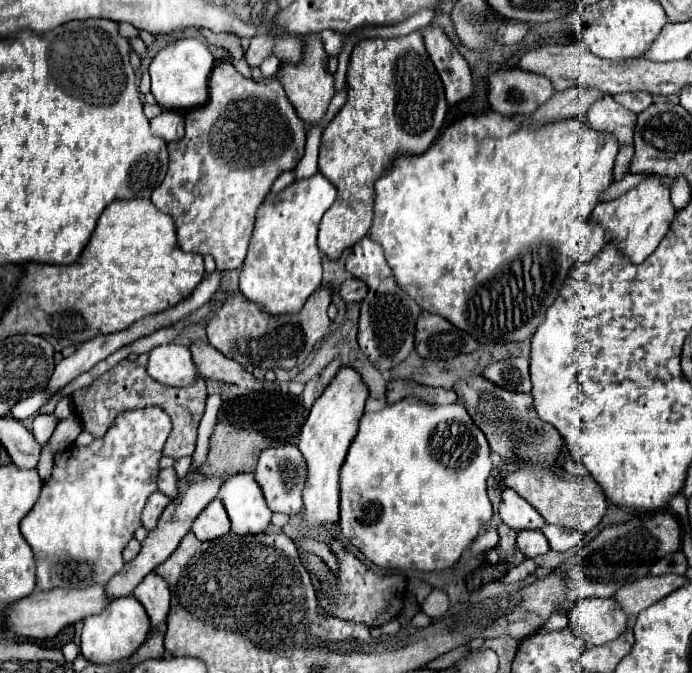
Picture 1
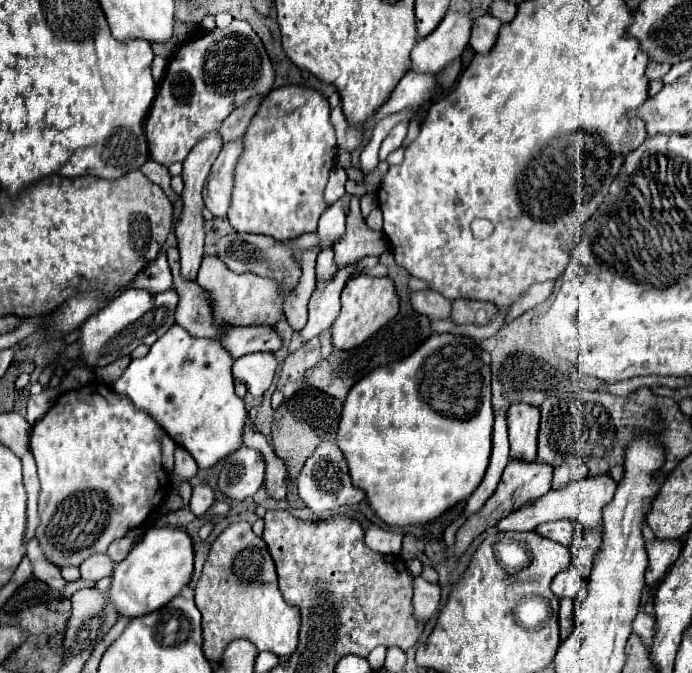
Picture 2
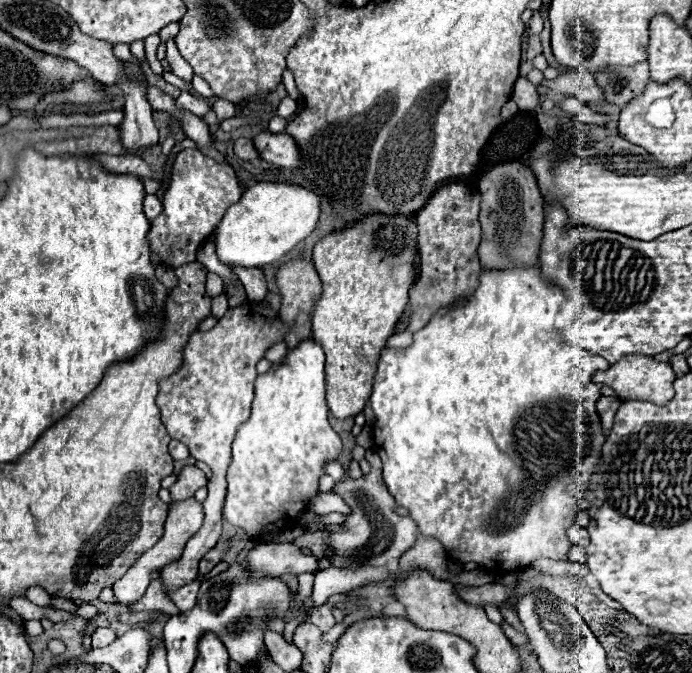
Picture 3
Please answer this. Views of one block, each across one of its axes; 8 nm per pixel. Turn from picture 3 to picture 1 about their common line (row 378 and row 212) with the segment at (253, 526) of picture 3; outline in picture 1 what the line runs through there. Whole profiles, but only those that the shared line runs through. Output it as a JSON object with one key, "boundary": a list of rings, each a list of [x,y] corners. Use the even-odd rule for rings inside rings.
{"boundary":[[[316,172],[310,178],[294,180],[290,186],[286,186],[282,192],[268,194],[264,202],[260,204],[260,210],[256,212],[256,226],[250,240],[250,248],[246,254],[246,260],[242,264],[240,272],[240,292],[260,308],[264,308],[270,314],[294,314],[298,312],[308,296],[320,286],[322,282],[322,254],[316,244],[318,236],[318,224],[324,212],[334,204],[336,200],[336,186],[322,178],[320,172]]]}

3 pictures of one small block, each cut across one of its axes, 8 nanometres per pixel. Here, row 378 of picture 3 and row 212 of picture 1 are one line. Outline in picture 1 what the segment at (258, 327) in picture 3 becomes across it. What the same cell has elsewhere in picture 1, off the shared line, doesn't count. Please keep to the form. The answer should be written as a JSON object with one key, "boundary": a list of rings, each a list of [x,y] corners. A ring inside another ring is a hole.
{"boundary":[[[230,60],[216,62],[208,78],[208,88],[208,102],[198,106],[198,110],[186,112],[184,138],[168,144],[168,172],[162,184],[152,192],[152,202],[160,212],[174,218],[178,246],[184,252],[196,252],[202,256],[210,254],[216,260],[216,268],[224,272],[242,266],[252,236],[256,208],[270,192],[274,180],[282,172],[294,168],[294,152],[296,164],[304,156],[306,124],[298,118],[282,84],[276,78],[264,82],[248,80],[236,72]]]}

